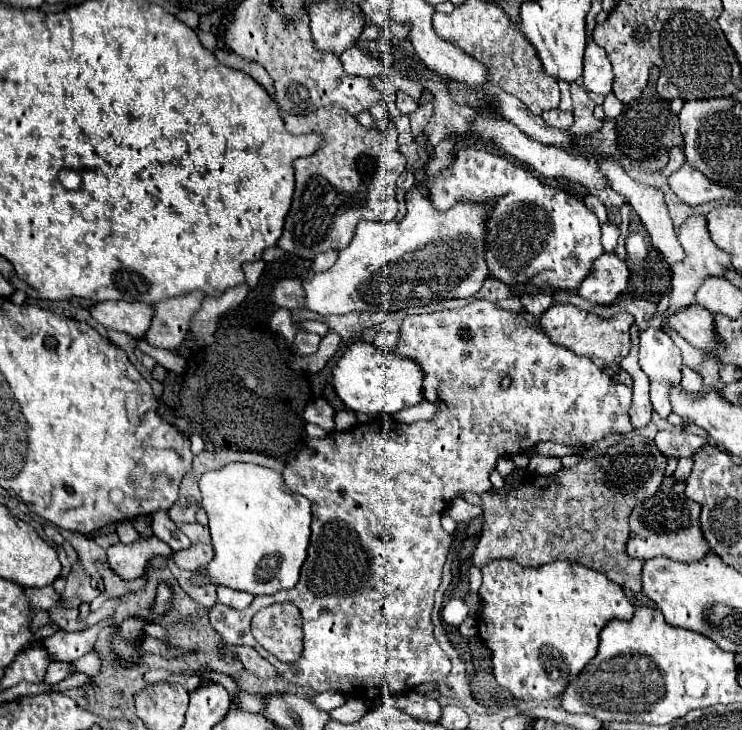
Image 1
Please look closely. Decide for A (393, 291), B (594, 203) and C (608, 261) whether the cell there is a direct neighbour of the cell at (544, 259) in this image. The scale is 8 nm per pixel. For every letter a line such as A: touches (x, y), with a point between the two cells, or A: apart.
A: touches (458, 200)
B: touches (590, 211)
C: touches (590, 270)

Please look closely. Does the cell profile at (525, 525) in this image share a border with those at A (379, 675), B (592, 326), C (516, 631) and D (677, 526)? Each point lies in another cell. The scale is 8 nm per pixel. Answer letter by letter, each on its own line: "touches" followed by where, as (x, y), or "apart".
A: touches (473, 492)
B: apart
C: touches (557, 560)
D: touches (629, 527)

